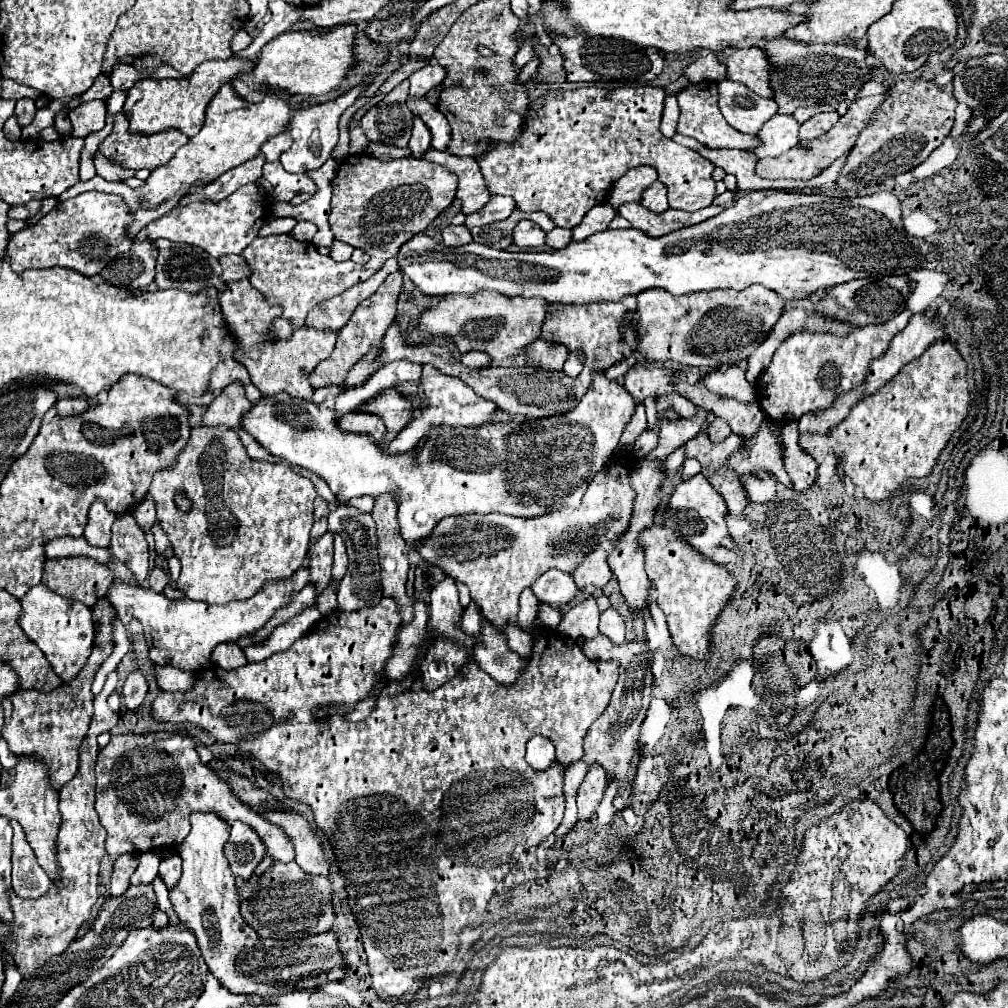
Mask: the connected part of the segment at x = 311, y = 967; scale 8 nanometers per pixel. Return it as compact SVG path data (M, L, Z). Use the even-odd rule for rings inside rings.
M192 813L192 831L180 843L180 855L168 857L160 863L160 879L170 889L172 905L188 929L196 935L202 957L210 973L230 993L274 997L288 991L314 988L314 977L326 975L328 981L346 977L348 963L338 947L338 935L334 931L312 935L308 939L276 941L262 939L250 925L244 925L240 917L240 897L234 887L234 873L224 857L224 845L230 837L230 825L216 817L216 813ZM180 881L180 885L176 885ZM176 887L176 889L172 889Z

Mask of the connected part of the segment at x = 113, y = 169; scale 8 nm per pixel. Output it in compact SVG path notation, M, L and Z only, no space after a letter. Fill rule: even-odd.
M102 153L94 155L94 167L96 167L96 175L100 175L102 179L111 182L125 181L134 177L136 173L132 169L124 169L120 165L112 165L108 159L102 157Z

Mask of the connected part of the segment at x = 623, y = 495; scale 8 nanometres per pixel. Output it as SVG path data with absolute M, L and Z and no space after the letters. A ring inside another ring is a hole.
M622 453L610 459L588 485L582 503L574 509L564 507L532 519L508 517L502 513L446 517L436 525L432 537L420 545L418 553L428 565L440 567L450 577L466 583L472 599L482 607L484 617L508 637L508 647L522 659L528 659L530 633L522 631L518 625L520 593L532 587L548 569L572 573L598 545L598 537L618 541L628 531L636 497L630 485L632 469L632 455Z

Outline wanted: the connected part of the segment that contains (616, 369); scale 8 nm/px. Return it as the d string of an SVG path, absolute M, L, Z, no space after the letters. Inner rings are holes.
M630 355L630 357L626 357L626 359L620 359L620 361L616 361L606 373L608 373L608 377L612 377L612 379L616 379L618 375L624 375L628 369L630 369L630 365L634 365L636 363L636 357L634 355Z

